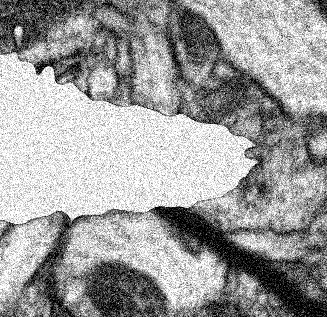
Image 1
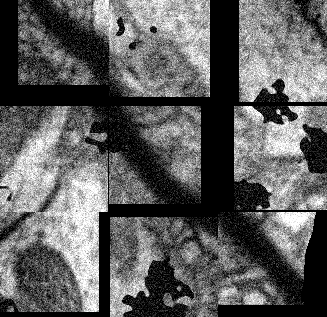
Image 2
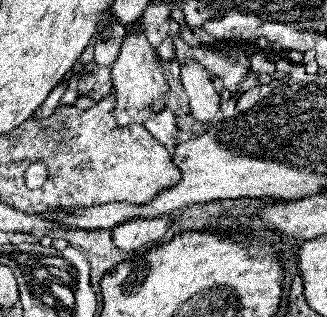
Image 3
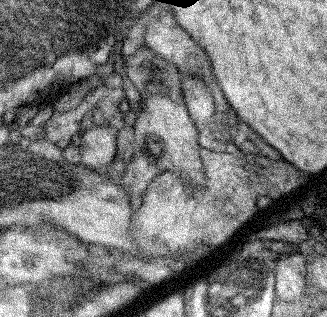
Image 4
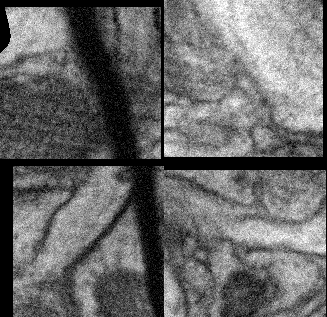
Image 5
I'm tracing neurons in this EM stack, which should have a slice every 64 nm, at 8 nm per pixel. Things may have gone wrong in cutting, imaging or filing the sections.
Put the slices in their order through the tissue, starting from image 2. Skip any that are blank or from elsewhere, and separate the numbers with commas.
2, 5, 1, 3, 4

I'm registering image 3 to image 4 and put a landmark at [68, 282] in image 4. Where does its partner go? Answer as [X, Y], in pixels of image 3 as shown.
[259, 237]

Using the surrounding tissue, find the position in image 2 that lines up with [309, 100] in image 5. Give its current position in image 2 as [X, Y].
[289, 127]

